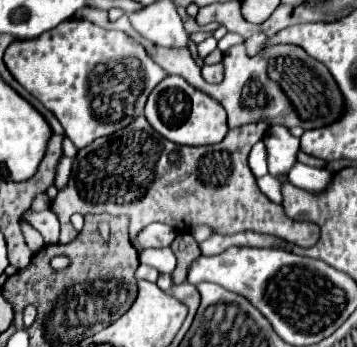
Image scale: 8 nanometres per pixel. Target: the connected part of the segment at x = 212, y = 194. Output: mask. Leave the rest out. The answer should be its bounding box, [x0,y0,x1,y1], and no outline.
[51,116,319,246]

